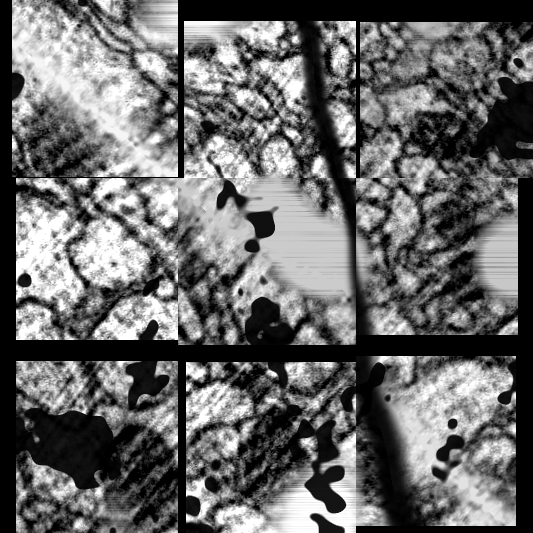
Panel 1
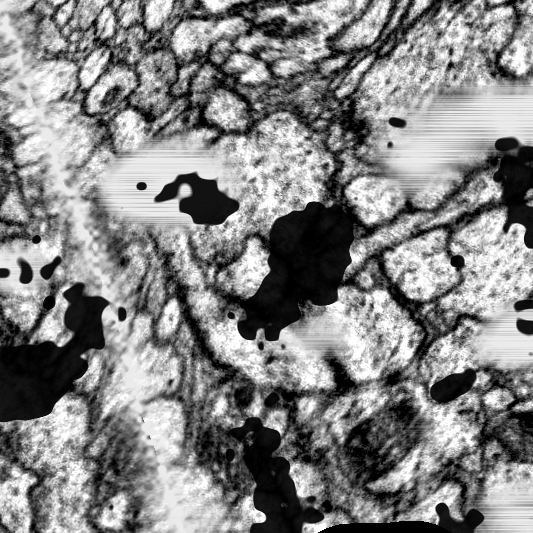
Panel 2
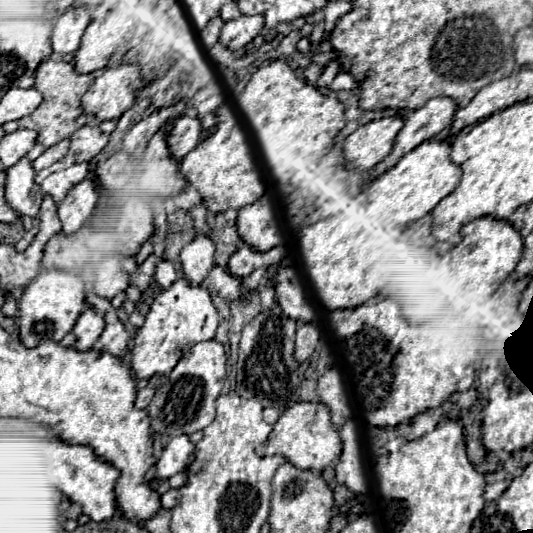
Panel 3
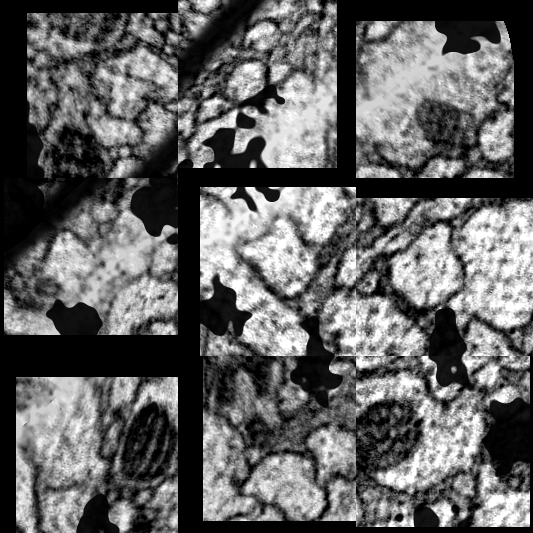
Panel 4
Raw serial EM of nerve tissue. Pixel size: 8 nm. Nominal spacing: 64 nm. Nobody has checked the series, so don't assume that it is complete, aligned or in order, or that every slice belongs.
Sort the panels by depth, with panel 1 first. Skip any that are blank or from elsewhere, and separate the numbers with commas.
1, 3, 2, 4

